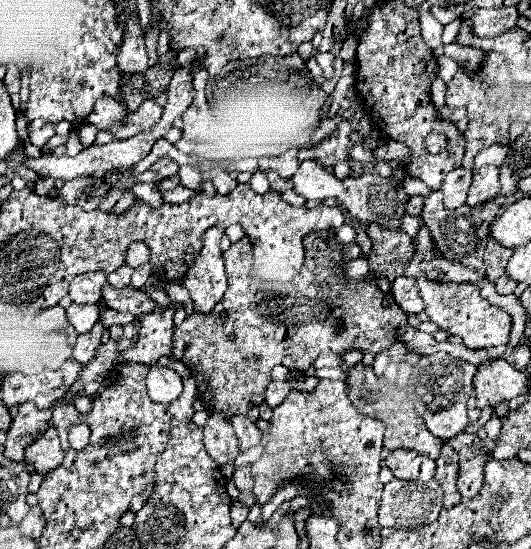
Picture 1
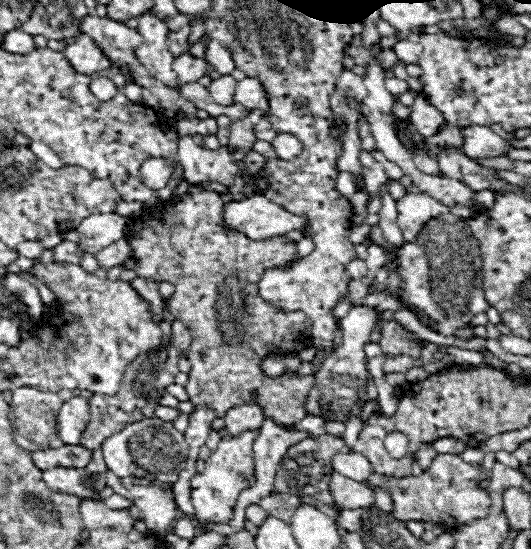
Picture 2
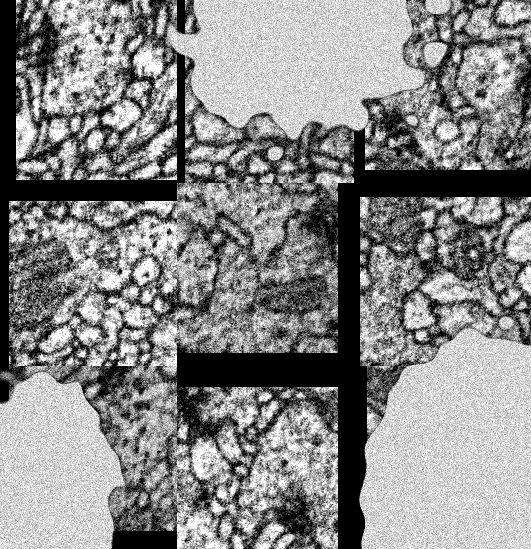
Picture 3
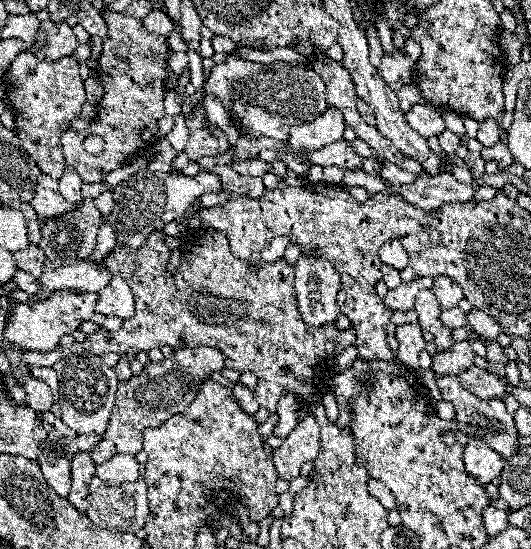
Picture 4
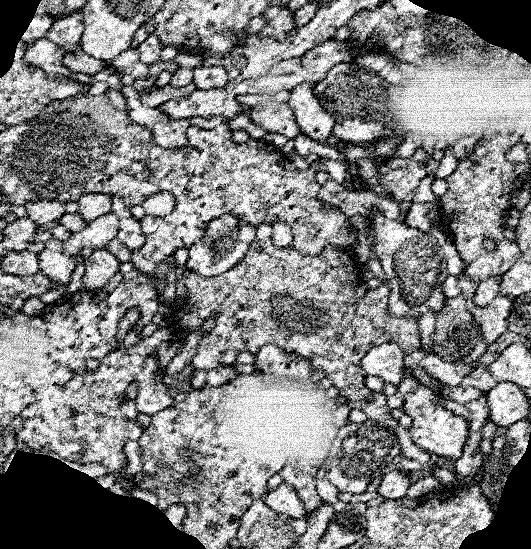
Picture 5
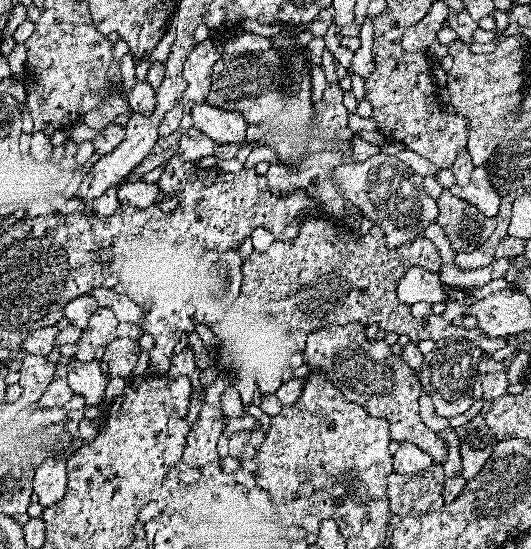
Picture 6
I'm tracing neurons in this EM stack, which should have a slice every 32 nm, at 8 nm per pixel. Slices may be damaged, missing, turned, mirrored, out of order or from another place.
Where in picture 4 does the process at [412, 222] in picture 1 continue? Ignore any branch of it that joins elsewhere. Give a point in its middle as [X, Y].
[105, 242]

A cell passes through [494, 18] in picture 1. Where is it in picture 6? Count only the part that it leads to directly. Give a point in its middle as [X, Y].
[525, 16]

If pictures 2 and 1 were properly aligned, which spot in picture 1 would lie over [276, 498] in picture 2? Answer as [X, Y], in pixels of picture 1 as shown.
[489, 264]

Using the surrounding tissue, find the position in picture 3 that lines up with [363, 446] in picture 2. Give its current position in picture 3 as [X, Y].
[448, 164]

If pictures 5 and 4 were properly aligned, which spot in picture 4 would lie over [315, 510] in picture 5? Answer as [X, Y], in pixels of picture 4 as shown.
[90, 461]

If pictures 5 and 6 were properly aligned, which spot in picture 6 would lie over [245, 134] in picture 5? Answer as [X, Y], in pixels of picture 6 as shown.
[172, 202]

